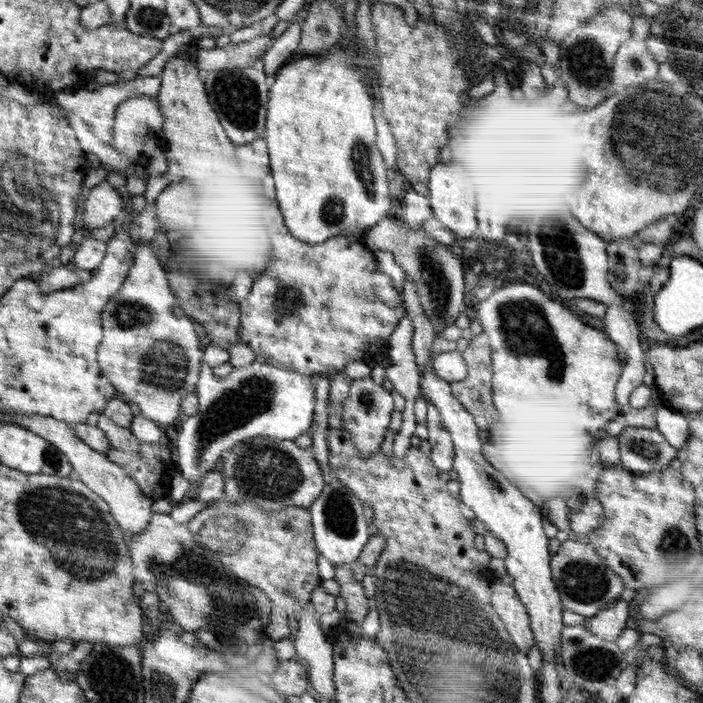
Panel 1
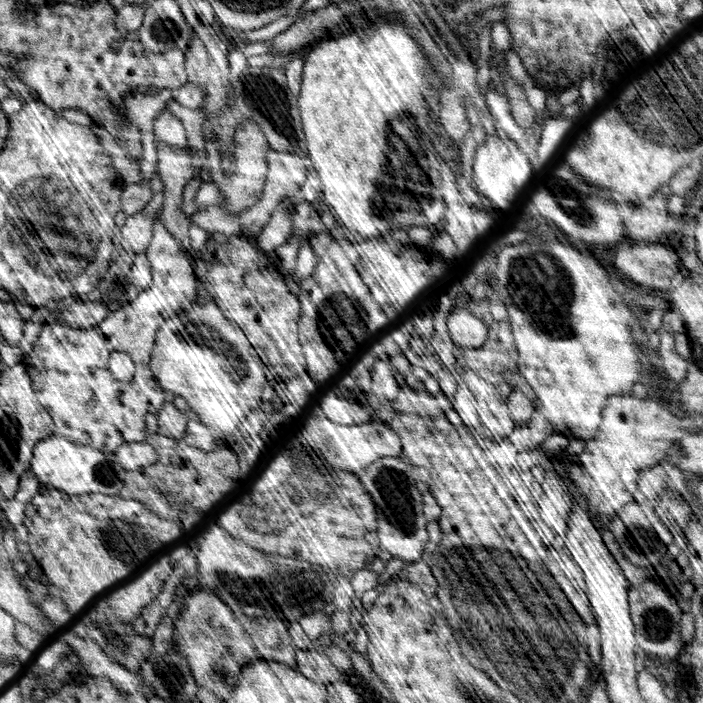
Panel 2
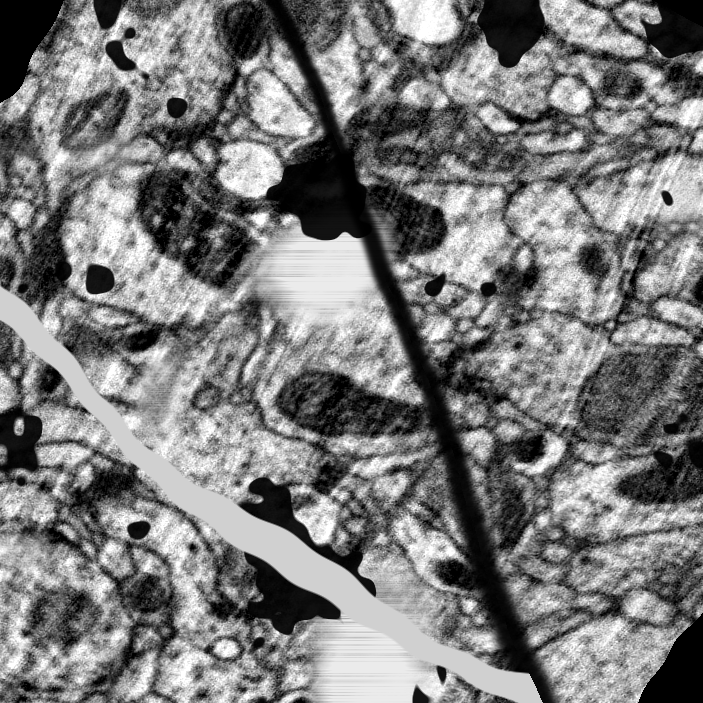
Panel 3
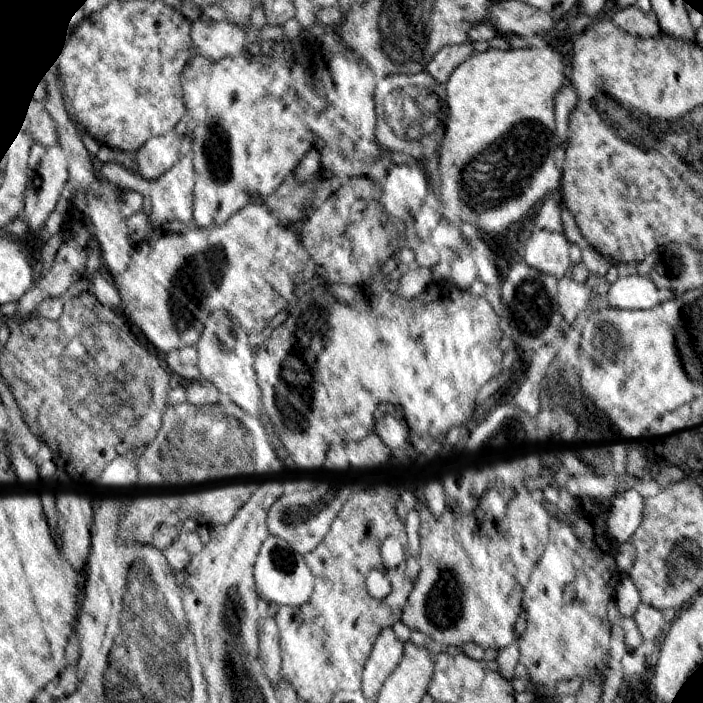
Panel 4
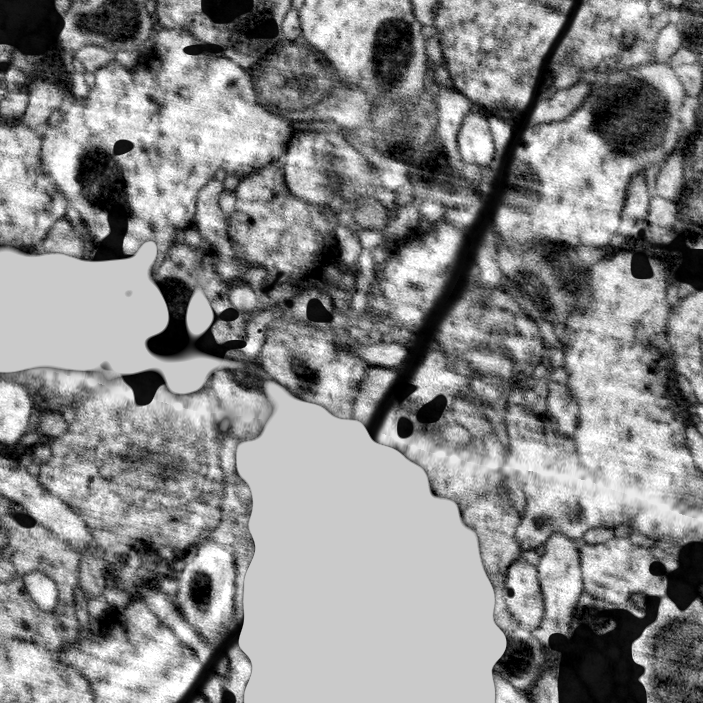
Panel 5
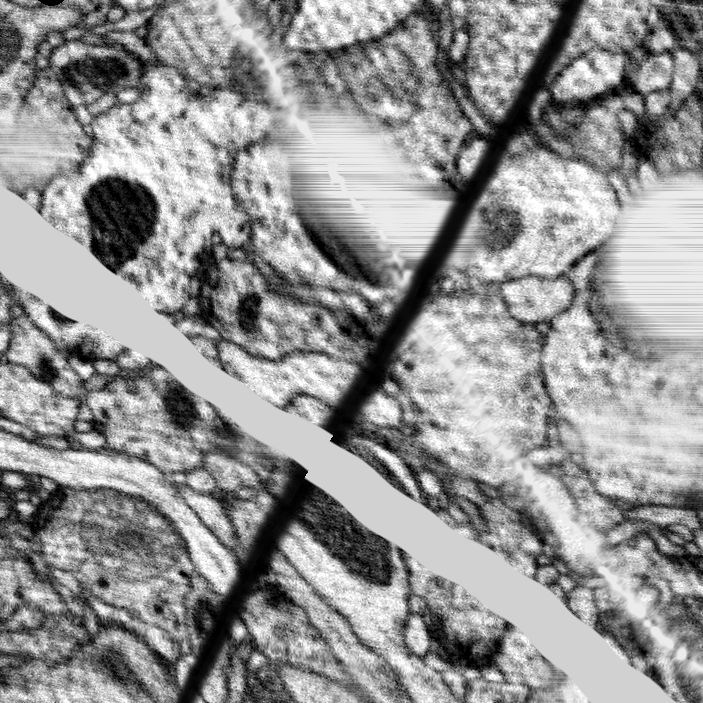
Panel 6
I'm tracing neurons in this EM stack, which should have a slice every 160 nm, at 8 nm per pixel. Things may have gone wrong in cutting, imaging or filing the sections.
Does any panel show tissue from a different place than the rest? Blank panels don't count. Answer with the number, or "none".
none

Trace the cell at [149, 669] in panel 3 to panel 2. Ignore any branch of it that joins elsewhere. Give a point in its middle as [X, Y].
[81, 315]

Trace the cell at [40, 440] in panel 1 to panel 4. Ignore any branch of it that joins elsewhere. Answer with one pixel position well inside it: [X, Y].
[0, 272]

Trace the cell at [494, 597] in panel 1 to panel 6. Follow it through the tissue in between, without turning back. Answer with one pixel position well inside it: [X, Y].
[518, 656]

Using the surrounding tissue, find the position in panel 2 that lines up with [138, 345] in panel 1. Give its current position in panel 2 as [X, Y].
[193, 362]

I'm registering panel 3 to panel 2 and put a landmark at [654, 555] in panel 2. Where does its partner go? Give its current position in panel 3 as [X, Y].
[662, 256]

